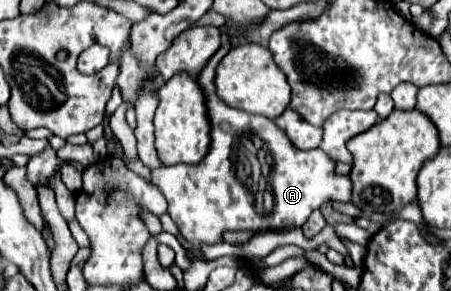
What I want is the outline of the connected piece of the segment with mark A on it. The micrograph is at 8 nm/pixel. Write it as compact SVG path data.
M220 26L222 46L198 74L210 120L210 150L196 166L176 164L152 170L156 184L168 200L168 214L180 234L200 252L202 244L222 242L224 232L286 232L302 228L308 216L328 200L350 202L352 182L334 172L334 162L316 150L296 148L276 124L264 116L224 104L214 90L216 64L232 48L228 28Z

